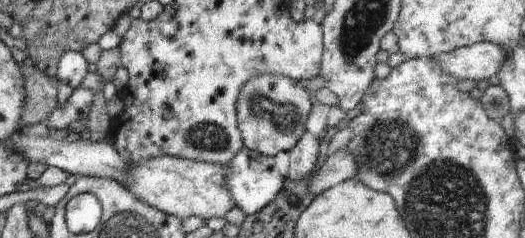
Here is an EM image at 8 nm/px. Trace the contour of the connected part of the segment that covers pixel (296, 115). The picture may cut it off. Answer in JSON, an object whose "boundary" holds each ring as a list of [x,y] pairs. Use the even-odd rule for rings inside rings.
{"boundary":[[[273,73],[253,75],[239,91],[236,111],[244,146],[264,155],[290,151],[306,133],[305,122],[311,112],[311,95],[303,82]]]}

